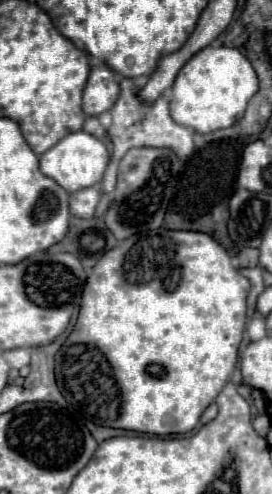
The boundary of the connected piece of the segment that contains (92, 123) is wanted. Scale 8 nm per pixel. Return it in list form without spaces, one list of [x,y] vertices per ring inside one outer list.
[[[88,116],[88,118],[84,120],[84,130],[86,130],[88,134],[96,136],[96,138],[104,138],[104,136],[106,136],[106,130],[104,130],[104,126],[100,124],[100,120],[98,120],[96,116]]]

